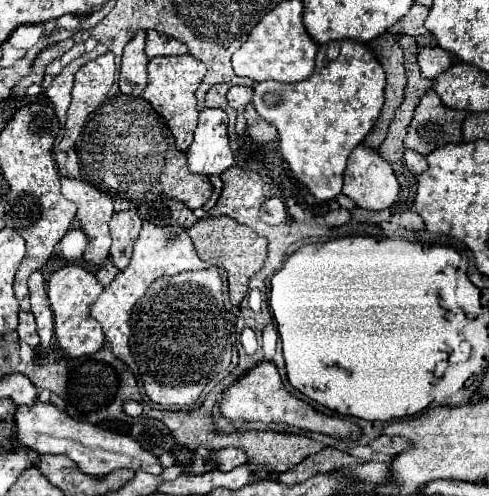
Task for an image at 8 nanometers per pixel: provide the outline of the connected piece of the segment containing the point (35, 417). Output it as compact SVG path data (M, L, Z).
M36 403L32 409L20 405L16 407L16 443L22 447L30 447L34 451L38 451L40 455L50 453L50 455L66 455L70 457L80 471L88 473L88 475L106 475L112 473L114 469L142 469L148 473L158 475L162 471L160 461L148 453L146 449L142 449L132 437L122 435L122 433L112 433L108 429L102 429L98 425L92 423L80 423L74 421L72 417L68 417L66 411L60 411L58 407L54 407L52 403Z

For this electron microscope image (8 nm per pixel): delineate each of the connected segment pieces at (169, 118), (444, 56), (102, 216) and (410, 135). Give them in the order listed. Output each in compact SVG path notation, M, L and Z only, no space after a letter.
M178 55L178 57L156 57L148 63L148 85L142 91L142 97L154 107L154 111L164 117L166 125L170 127L172 135L176 137L176 149L186 151L192 143L194 129L198 125L198 103L196 103L196 89L206 75L206 67L196 61L192 55Z
M428 47L418 53L418 65L426 79L436 79L452 65L452 55L440 47Z
M62 177L62 195L76 203L76 219L90 239L84 259L96 265L104 263L110 257L108 221L112 217L112 199L86 181L66 177Z
M430 89L418 103L414 119L408 127L404 147L420 155L432 153L436 147L462 141L462 121L466 111L448 109L440 97Z

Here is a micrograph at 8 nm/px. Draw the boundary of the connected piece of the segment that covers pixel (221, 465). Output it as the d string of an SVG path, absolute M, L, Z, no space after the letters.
M220 449L218 451L218 457L210 457L210 461L214 461L214 465L220 469L220 471L228 471L228 469L234 469L238 465L244 465L248 461L246 453L242 449Z

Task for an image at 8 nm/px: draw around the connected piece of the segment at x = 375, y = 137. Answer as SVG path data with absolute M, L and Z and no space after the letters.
M392 33L378 35L376 39L366 43L368 49L374 53L374 57L380 61L380 65L386 71L386 91L384 91L384 107L382 113L372 127L372 131L366 135L364 143L368 149L378 149L388 133L388 125L394 117L396 107L400 107L404 99L404 87L406 87L406 75L404 75L404 63L402 63L402 49L398 45L398 37Z

